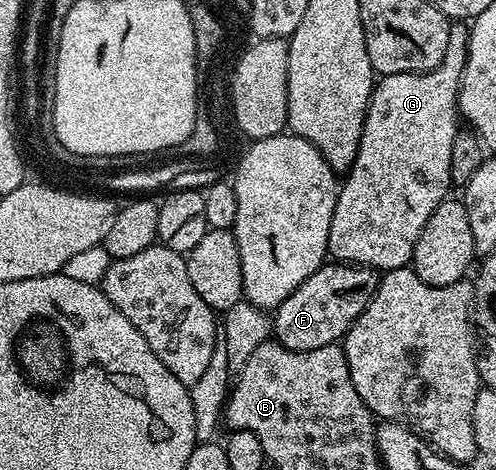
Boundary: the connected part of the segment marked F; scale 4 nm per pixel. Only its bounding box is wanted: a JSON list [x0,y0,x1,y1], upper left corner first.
[271,261,378,352]

